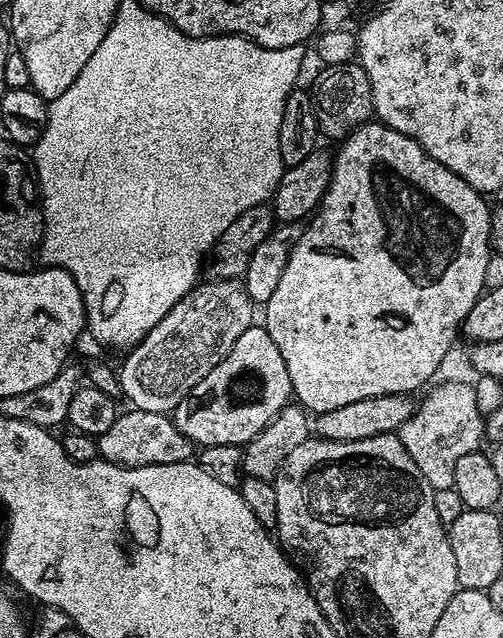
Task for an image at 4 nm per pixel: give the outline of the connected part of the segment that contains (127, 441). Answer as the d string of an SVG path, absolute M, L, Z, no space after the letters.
M131 407L130 412L123 411L104 430L104 434L96 437L98 454L101 459L135 468L136 466L160 466L161 464L184 464L193 461L196 456L196 445L175 426L173 419L165 412L140 410Z

